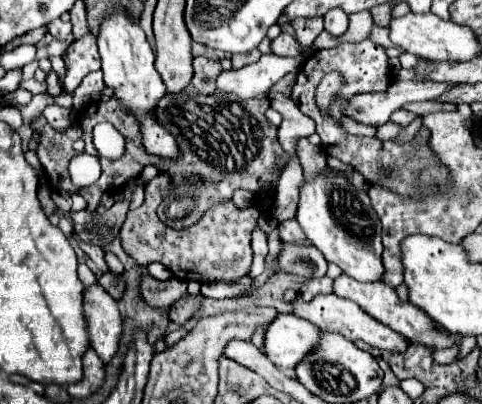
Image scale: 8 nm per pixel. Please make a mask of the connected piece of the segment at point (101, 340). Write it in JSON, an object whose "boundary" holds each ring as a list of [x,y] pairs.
{"boundary":[[[95,283],[85,287],[83,309],[91,347],[97,351],[103,363],[109,363],[117,351],[121,335],[121,315],[117,301],[113,301],[113,297],[101,289],[99,283]]]}

